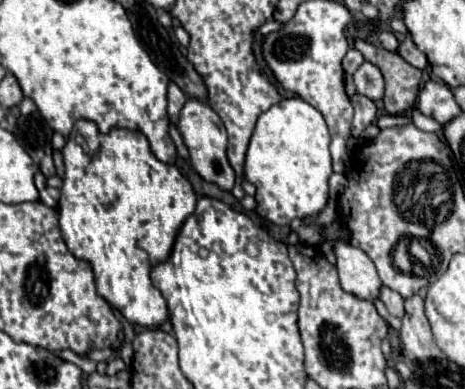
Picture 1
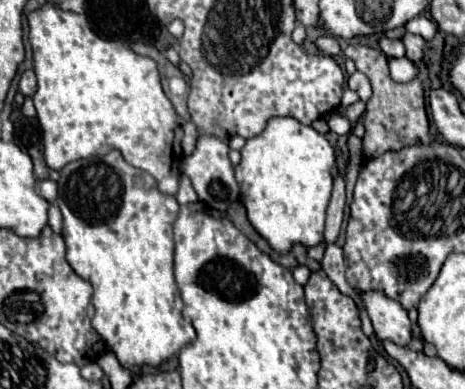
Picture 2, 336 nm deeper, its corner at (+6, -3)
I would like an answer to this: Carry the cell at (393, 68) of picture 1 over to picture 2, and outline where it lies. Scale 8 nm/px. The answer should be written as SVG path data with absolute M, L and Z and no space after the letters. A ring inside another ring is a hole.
M351 44L345 50L345 56L351 58L359 72L363 72L373 86L373 96L367 102L367 112L363 118L365 136L363 150L369 158L381 156L387 150L401 150L409 144L425 144L429 142L429 122L425 112L425 96L421 80L411 80L407 84L399 84L389 74L389 58L381 50L373 50L363 44Z

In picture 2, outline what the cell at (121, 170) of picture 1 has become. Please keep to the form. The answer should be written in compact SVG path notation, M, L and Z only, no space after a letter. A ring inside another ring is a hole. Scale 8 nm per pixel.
M117 150L107 152L105 156L69 162L59 176L57 206L63 214L67 262L93 286L93 328L125 368L133 370L143 364L159 366L195 338L193 326L185 324L181 316L183 302L173 276L173 222L179 212L175 196L165 196L151 174L133 168Z

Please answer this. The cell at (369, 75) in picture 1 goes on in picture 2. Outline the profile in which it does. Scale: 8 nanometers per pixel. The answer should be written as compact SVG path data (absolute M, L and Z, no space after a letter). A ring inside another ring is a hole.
M363 72L351 74L349 80L347 80L347 88L351 88L353 92L357 92L363 102L367 102L371 98L371 82L369 82L369 78Z

